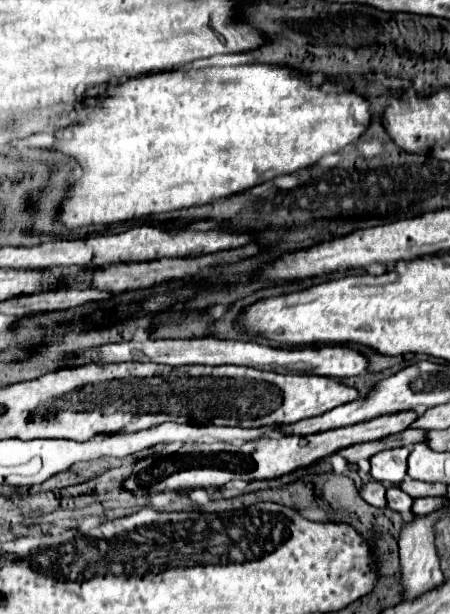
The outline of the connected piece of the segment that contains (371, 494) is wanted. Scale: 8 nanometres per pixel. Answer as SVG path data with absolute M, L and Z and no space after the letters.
M370 481L366 485L366 491L362 493L362 497L364 497L364 501L368 501L370 505L380 507L380 509L384 509L386 503L388 503L386 501L386 487L382 483L378 483L378 481Z

